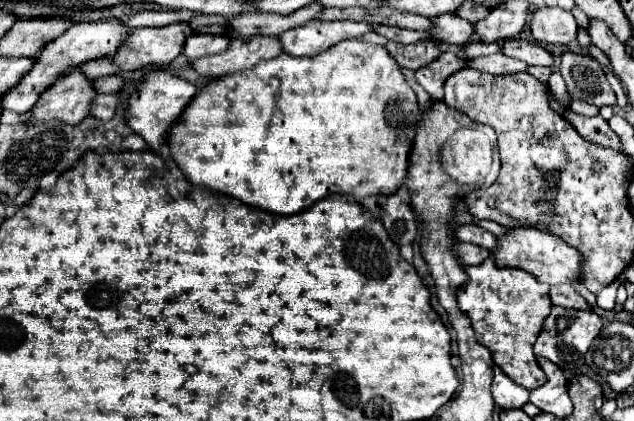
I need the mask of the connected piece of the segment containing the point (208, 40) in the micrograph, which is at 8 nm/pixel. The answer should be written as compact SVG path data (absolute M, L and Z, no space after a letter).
M189 34L185 40L183 54L189 60L197 60L201 56L221 54L229 46L229 40L225 36L207 36L207 34Z

